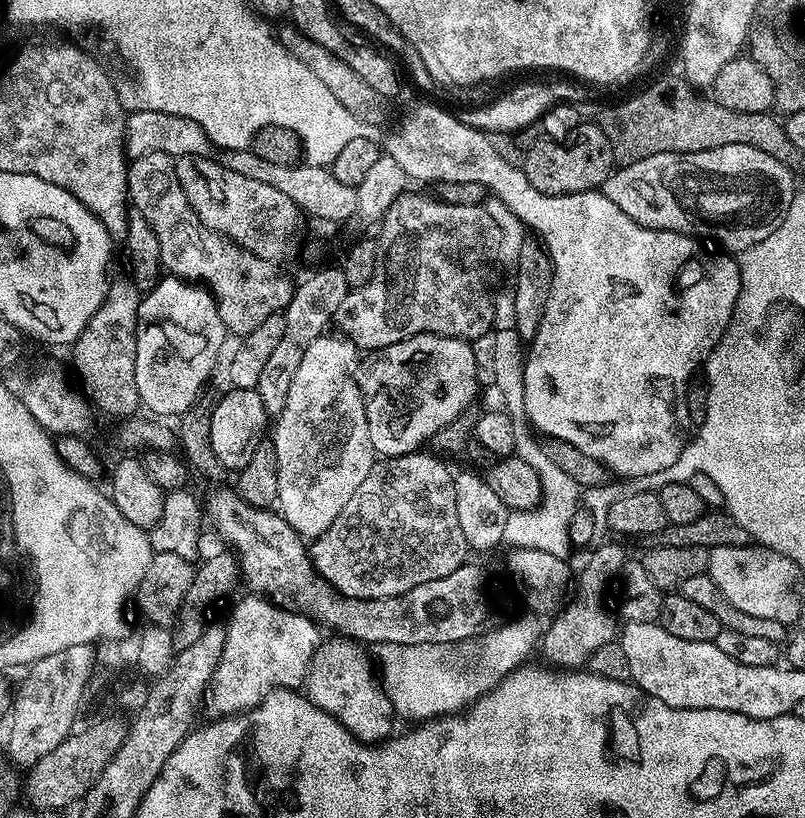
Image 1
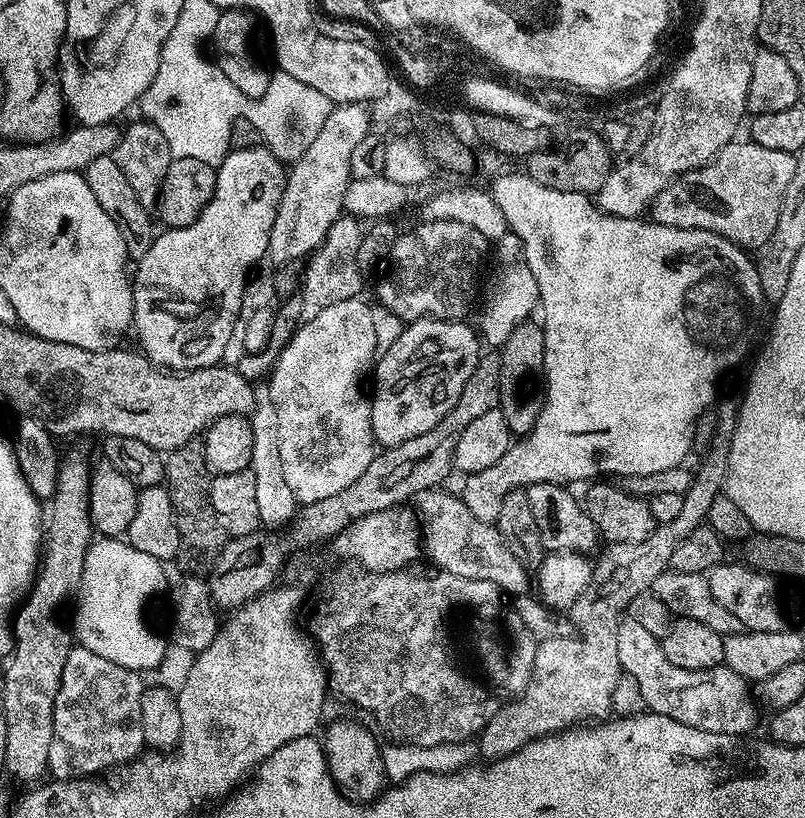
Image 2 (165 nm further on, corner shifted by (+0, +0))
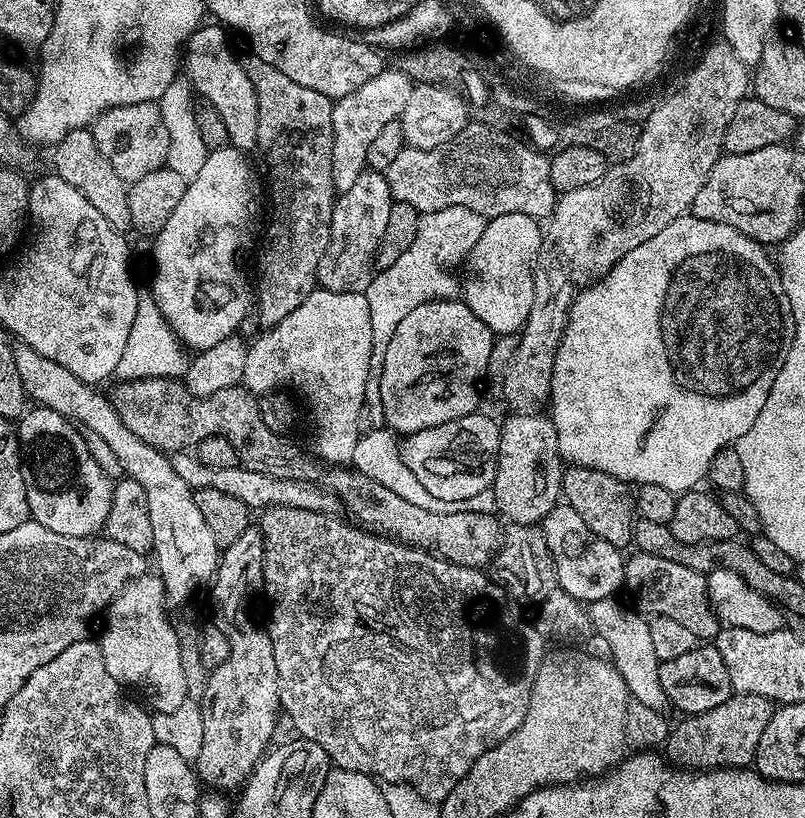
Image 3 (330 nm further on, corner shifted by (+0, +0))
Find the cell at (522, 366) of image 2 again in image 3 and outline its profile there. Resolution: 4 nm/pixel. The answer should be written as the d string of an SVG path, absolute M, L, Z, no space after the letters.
M540 410L512 412L500 424L496 477L490 496L500 507L499 515L514 524L539 525L562 500L566 464L560 459L555 419L544 414Z

